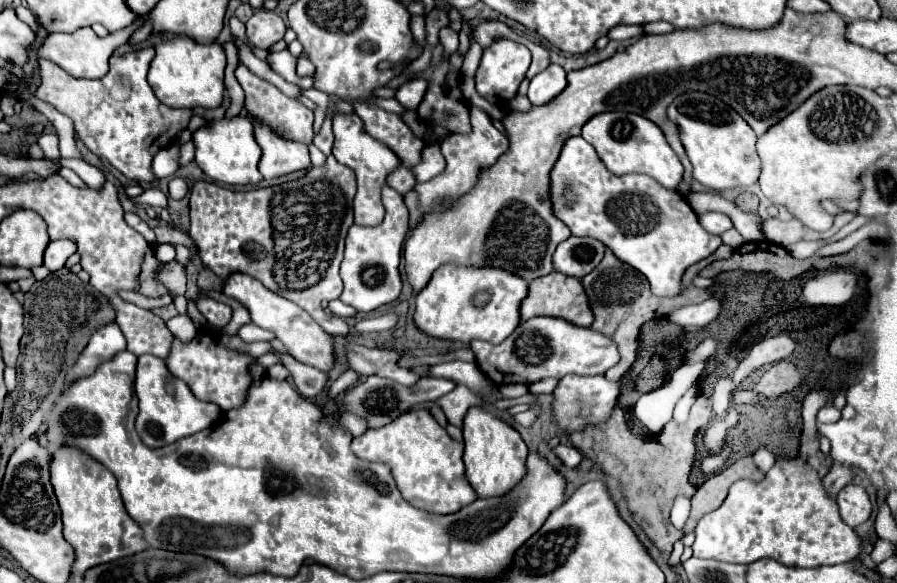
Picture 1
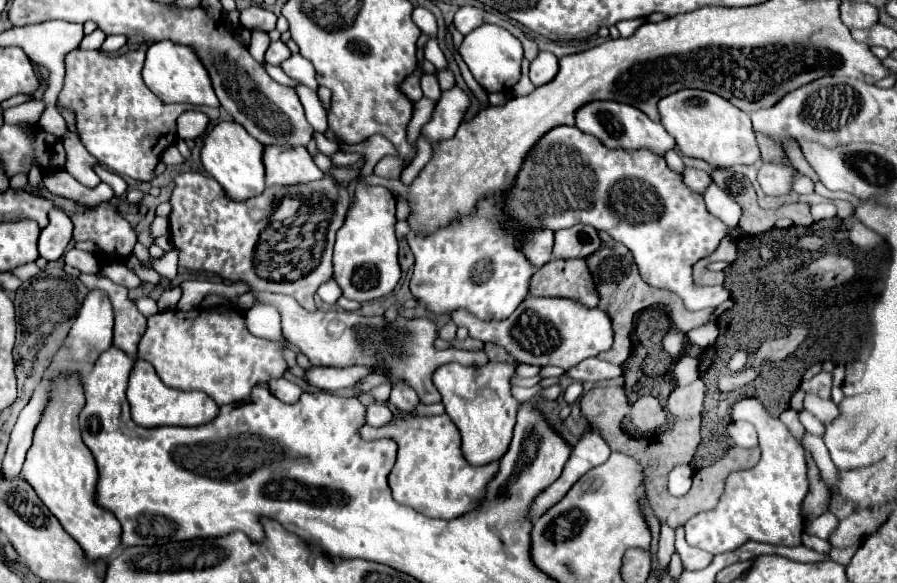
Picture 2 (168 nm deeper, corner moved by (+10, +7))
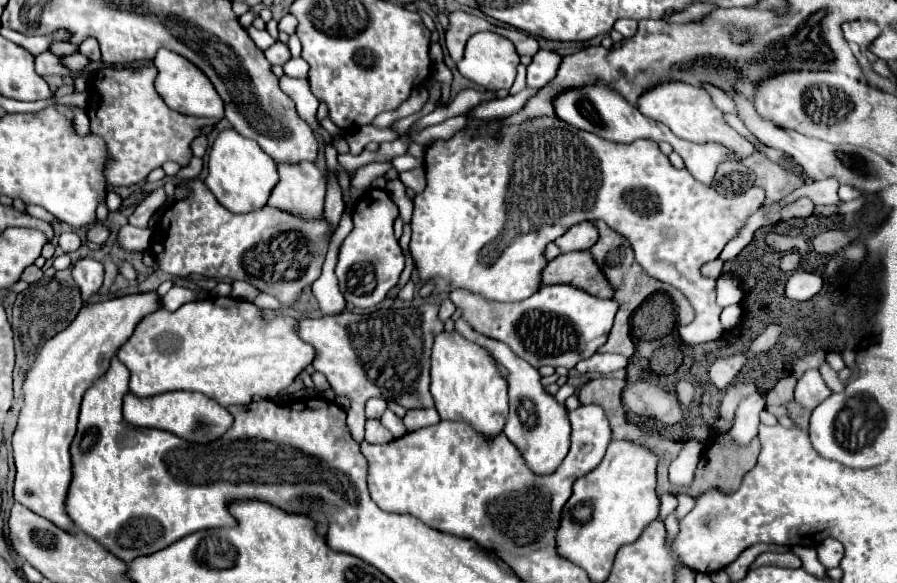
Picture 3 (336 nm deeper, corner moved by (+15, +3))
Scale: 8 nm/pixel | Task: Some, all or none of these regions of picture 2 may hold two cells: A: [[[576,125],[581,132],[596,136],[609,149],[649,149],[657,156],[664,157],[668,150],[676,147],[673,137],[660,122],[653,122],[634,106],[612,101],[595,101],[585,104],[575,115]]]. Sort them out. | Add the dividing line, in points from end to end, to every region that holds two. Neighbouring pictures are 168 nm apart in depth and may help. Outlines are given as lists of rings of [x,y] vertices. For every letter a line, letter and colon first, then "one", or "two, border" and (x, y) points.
A: one

